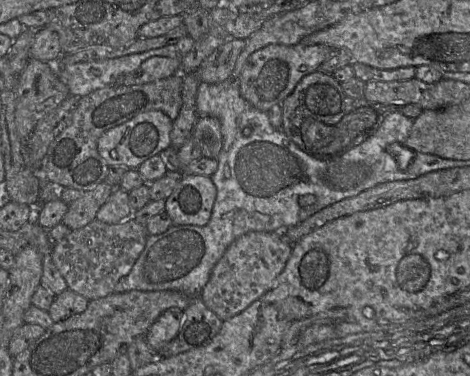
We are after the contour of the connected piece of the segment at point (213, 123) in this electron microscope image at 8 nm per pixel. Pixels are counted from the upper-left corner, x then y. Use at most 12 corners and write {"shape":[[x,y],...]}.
{"shape":[[199,116],[191,138],[202,157],[217,159],[220,120]]}

